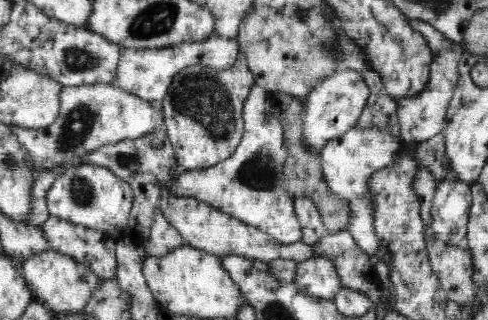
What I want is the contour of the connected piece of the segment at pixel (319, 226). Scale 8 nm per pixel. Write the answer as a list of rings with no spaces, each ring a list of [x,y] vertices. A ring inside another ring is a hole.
[[[305,196],[294,199],[294,211],[302,226],[302,241],[308,245],[314,245],[329,233],[314,201],[314,197]]]

